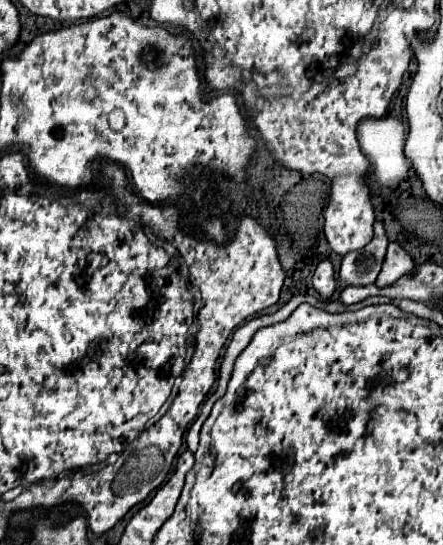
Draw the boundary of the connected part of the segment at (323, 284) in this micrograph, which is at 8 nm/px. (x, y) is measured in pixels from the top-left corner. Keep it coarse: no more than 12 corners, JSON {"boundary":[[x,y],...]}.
{"boundary":[[325,259],[313,273],[313,287],[329,299],[335,291],[335,269]]}

